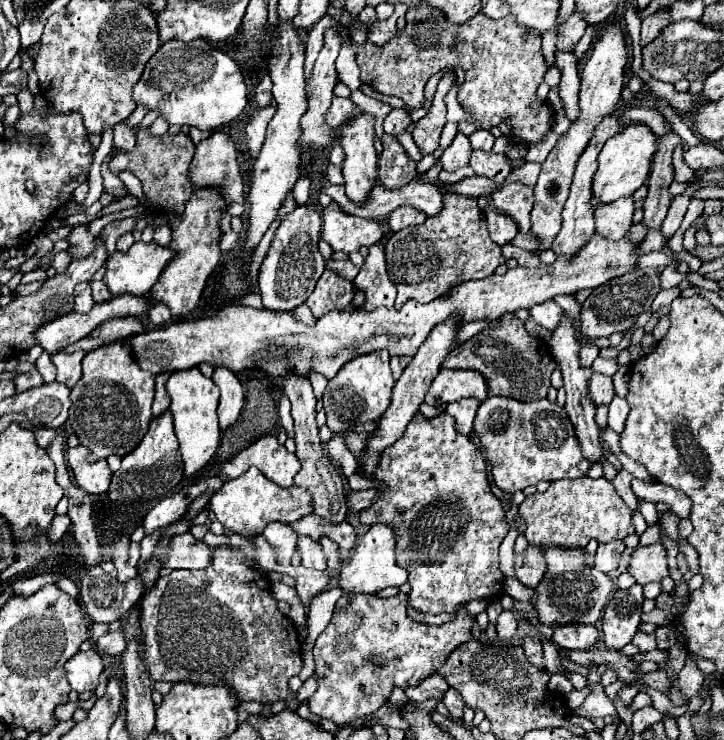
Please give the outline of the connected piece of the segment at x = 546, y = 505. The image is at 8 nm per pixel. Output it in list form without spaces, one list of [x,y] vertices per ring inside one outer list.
[[[588,476],[576,480],[556,480],[546,492],[528,496],[520,504],[520,516],[526,522],[526,540],[540,548],[584,548],[592,538],[604,544],[608,540],[622,540],[634,534],[630,508],[616,494],[614,484],[608,482],[604,476],[598,480],[592,480]]]

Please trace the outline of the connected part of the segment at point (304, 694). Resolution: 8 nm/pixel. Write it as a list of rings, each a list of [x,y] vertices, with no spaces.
[[[310,676],[310,678],[304,682],[304,686],[298,690],[296,700],[302,704],[302,702],[306,702],[314,692],[316,692],[316,676]]]

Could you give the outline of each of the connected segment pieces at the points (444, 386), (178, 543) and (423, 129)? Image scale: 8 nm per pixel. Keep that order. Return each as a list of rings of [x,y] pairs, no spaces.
[[[440,370],[440,374],[434,378],[430,390],[426,392],[426,404],[440,406],[450,404],[462,398],[478,398],[486,400],[486,384],[484,378],[478,376],[478,372],[468,370]]]
[[[190,532],[172,536],[166,554],[162,556],[162,568],[186,568],[186,570],[198,570],[206,568],[212,560],[212,552],[202,540],[196,540]]]
[[[446,72],[440,78],[430,112],[422,120],[418,120],[418,126],[412,132],[412,138],[414,138],[414,142],[416,142],[416,146],[420,148],[422,154],[434,154],[434,150],[438,150],[440,132],[442,132],[442,128],[446,124],[446,104],[444,104],[444,98],[446,98],[446,94],[448,94],[448,90],[452,88],[454,82],[456,82],[454,72]]]

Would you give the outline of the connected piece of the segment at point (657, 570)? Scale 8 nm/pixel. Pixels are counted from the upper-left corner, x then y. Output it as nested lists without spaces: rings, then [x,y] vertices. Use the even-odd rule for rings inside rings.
[[[654,544],[654,546],[646,546],[646,548],[638,546],[636,552],[632,554],[628,572],[636,578],[638,584],[660,582],[664,576],[668,576],[664,546],[662,544]]]

